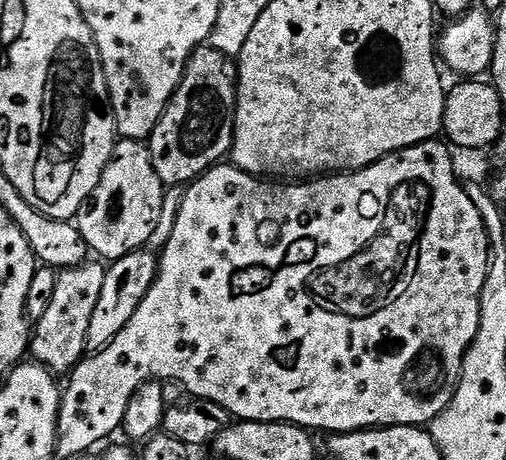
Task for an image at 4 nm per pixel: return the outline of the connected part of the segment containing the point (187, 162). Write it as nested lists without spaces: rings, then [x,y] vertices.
[[[202,47],[193,54],[193,58],[187,63],[185,68],[185,74],[181,80],[181,85],[175,91],[175,95],[169,101],[169,105],[163,111],[163,115],[159,119],[159,123],[155,127],[155,131],[147,138],[147,144],[149,146],[149,154],[151,155],[151,163],[155,167],[155,175],[159,175],[159,179],[167,187],[172,186],[188,186],[190,183],[197,180],[208,169],[212,169],[214,165],[218,164],[222,160],[221,157],[230,152],[233,148],[233,124],[237,118],[237,66],[234,58],[223,55],[219,51],[215,51],[212,47]]]

